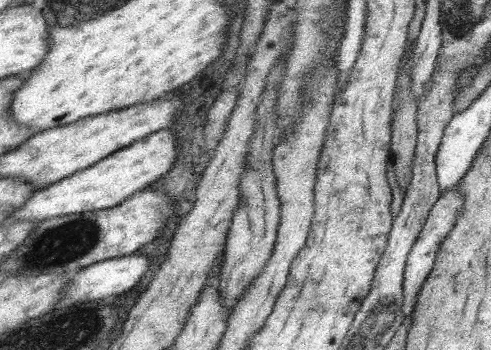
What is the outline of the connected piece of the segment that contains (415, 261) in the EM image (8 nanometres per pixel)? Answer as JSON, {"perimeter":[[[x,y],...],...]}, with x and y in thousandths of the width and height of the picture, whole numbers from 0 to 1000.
{"perimeter":[[[937,526],[896,554],[888,574],[888,586],[880,591],[872,611],[872,626],[864,634],[864,651],[855,657],[849,674],[845,700],[833,720],[821,789],[821,909],[837,903],[837,894],[845,886],[847,851],[853,846],[872,783],[880,777],[898,691],[912,677],[914,657],[923,651],[923,640],[927,640],[931,617],[937,611],[941,560],[937,557],[939,546],[933,531],[937,531]]]}

